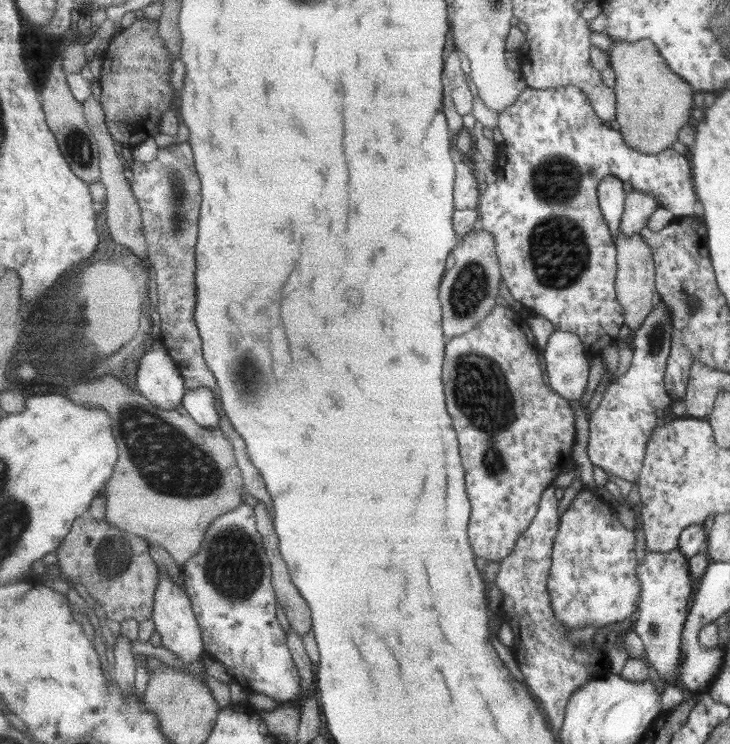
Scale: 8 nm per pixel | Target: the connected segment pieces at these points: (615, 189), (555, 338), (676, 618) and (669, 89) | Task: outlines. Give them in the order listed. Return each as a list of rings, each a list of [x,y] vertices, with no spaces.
[[[604,176],[596,186],[596,199],[600,208],[601,216],[606,222],[611,233],[611,241],[615,239],[619,230],[620,216],[624,207],[624,196],[622,181],[614,176]]]
[[[553,330],[543,348],[547,382],[559,397],[579,401],[587,382],[589,357],[571,332]]]
[[[677,548],[669,552],[649,552],[645,549],[644,560],[636,563],[635,576],[640,591],[633,632],[642,640],[646,664],[658,676],[670,678],[678,672],[679,659],[682,656],[681,633],[687,616],[687,604],[692,597],[688,559]]]
[[[649,39],[627,42],[615,40],[608,53],[609,68],[613,70],[615,84],[614,120],[627,146],[637,152],[657,154],[677,140],[677,132],[686,123],[692,122],[689,110],[693,107],[692,88],[675,75],[659,56]]]

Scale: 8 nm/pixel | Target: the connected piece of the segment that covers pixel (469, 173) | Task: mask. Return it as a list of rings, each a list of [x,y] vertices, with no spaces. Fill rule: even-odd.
[[[451,132],[451,156],[455,162],[455,186],[453,186],[453,204],[455,210],[478,209],[480,207],[479,180],[475,169],[465,164],[461,151],[458,150],[456,142],[458,134]]]

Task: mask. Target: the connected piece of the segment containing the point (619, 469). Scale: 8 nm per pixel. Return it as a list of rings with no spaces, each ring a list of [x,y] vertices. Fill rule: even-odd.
[[[659,302],[633,332],[632,359],[627,371],[605,387],[602,400],[587,420],[587,458],[592,465],[627,482],[636,482],[639,476],[646,442],[657,424],[655,411],[670,411],[672,405],[663,384],[671,330],[668,308]]]

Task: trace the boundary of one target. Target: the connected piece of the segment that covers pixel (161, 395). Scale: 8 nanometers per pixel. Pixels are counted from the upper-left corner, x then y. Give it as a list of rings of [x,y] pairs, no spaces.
[[[161,340],[141,356],[138,390],[157,408],[173,410],[183,403],[186,380]]]

